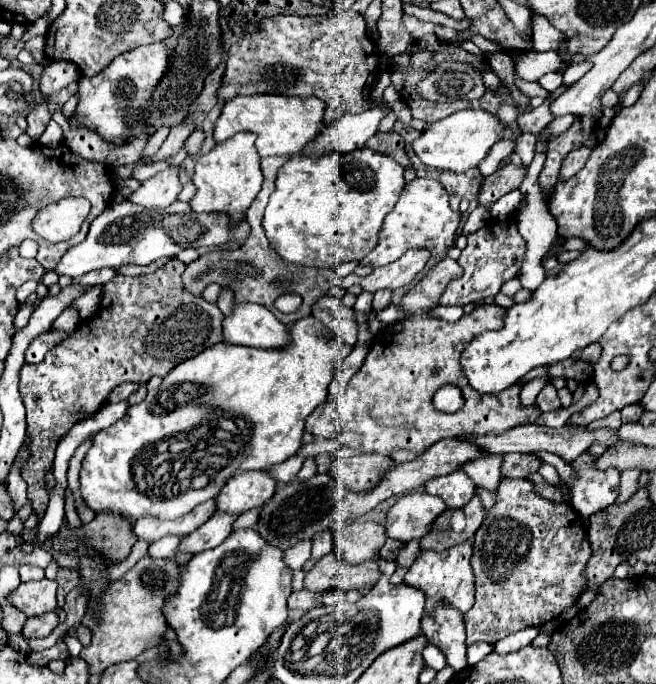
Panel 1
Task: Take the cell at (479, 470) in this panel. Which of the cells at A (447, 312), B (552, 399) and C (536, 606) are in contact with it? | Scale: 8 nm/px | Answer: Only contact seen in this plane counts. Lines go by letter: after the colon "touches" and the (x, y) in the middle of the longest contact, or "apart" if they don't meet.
A: apart
B: apart
C: touches (498, 485)

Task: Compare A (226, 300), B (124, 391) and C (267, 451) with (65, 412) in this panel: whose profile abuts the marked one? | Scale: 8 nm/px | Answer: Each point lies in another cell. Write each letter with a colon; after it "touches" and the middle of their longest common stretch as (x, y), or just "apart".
A: touches (219, 309)
B: touches (119, 384)
C: touches (190, 357)

